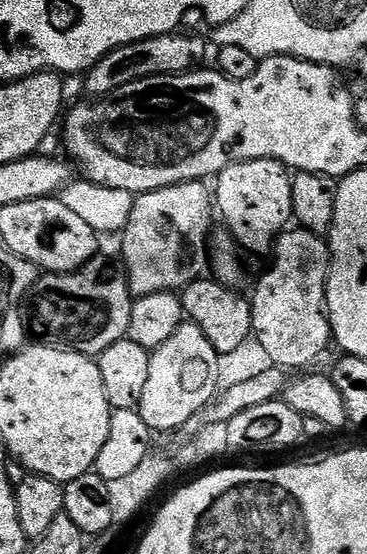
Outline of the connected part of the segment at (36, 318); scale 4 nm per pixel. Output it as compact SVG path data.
M95 257L80 269L63 275L46 273L35 278L30 293L24 300L24 322L27 332L33 338L35 335L39 344L97 357L104 353L104 349L108 349L108 345L116 345L116 341L127 338L135 296L130 294L130 281L126 278L125 270L117 262L109 263L102 258Z

